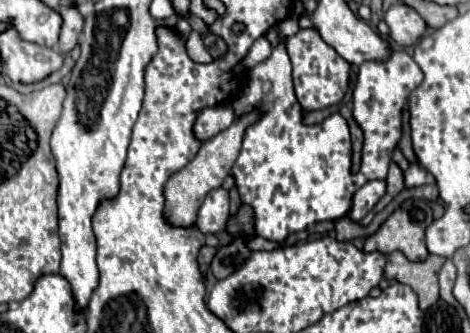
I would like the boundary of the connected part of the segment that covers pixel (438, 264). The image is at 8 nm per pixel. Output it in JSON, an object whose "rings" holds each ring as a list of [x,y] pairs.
{"rings":[[[391,252],[387,256],[385,278],[411,286],[419,296],[419,308],[427,310],[429,306],[433,306],[433,302],[439,300],[437,274],[445,261],[444,257],[429,254],[427,260],[411,262],[401,252]]]}

